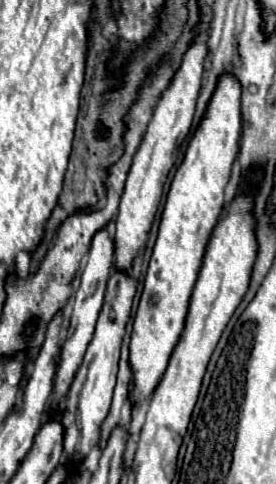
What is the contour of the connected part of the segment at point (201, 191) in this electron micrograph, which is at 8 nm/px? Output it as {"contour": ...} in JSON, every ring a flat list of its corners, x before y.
{"contour":[[227,71,221,73,221,77,217,79,205,115,199,121,187,145,181,165,177,167,161,215,159,235,149,261,145,289,141,295,131,337,129,355,133,367,131,389,137,403,141,403,147,395,153,393,161,375,167,369,173,347,181,337,191,289,195,285,209,235,225,203,223,193,237,155,239,131,241,131,241,83,233,73]]}

